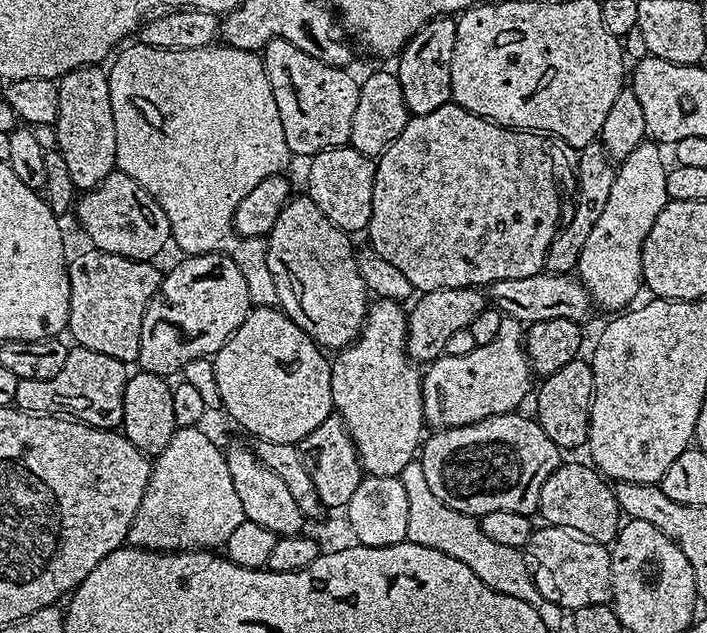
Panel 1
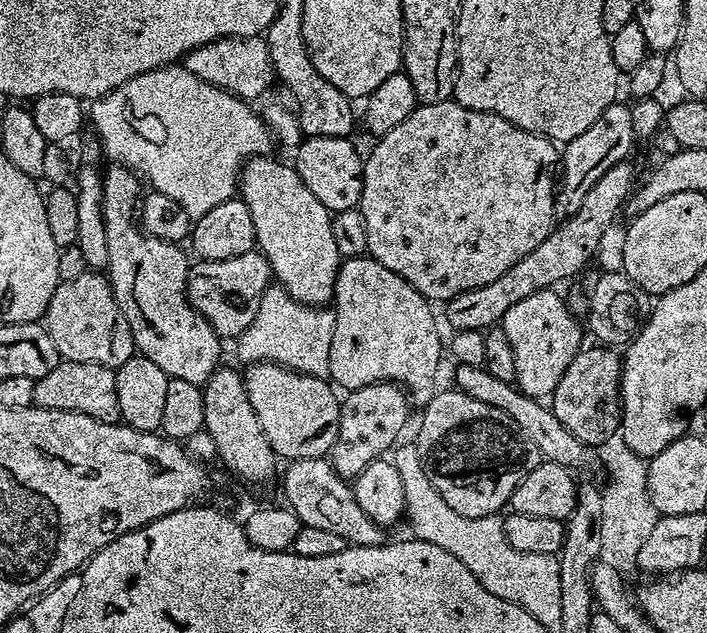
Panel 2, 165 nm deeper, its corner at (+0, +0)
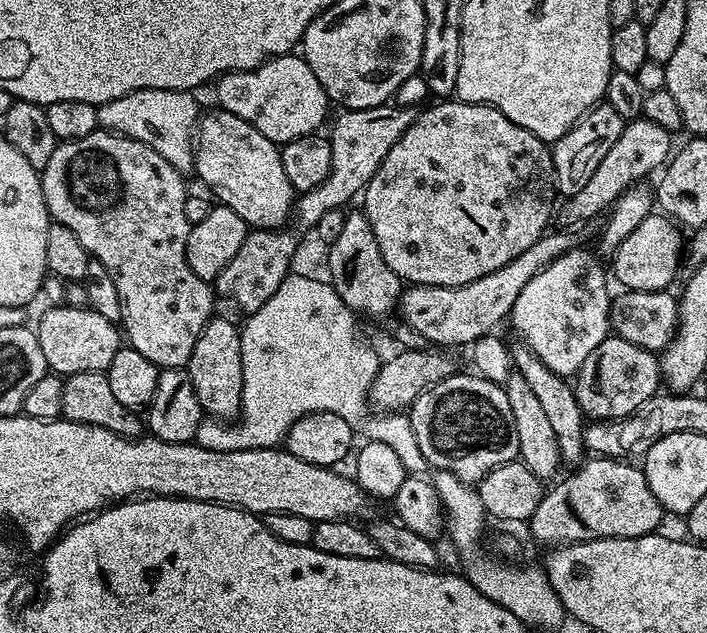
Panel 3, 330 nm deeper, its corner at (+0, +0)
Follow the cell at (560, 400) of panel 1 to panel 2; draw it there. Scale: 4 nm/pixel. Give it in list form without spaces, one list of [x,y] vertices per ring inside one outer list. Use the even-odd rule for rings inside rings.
[[[581,347],[580,353],[566,366],[558,386],[554,386],[550,407],[554,418],[562,422],[578,442],[586,442],[591,448],[599,445],[620,431],[620,370],[622,360],[611,347]]]

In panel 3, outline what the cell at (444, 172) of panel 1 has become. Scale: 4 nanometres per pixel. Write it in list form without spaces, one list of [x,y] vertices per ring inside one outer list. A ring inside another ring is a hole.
[[[455,98],[436,102],[433,108],[425,107],[424,113],[413,119],[412,125],[405,130],[402,138],[394,142],[390,154],[382,158],[382,166],[370,178],[370,182],[364,187],[362,193],[362,211],[364,217],[370,222],[374,230],[374,238],[378,238],[378,250],[382,250],[382,258],[386,258],[386,266],[394,270],[394,274],[400,276],[401,281],[409,285],[425,284],[426,286],[466,286],[466,282],[474,282],[474,278],[482,278],[482,274],[494,274],[506,262],[514,262],[522,250],[527,250],[538,242],[540,236],[549,231],[548,219],[553,219],[554,206],[552,210],[552,199],[557,199],[558,193],[552,174],[552,149],[543,140],[539,140],[530,130],[510,122],[506,114],[492,108],[489,104],[464,104]]]

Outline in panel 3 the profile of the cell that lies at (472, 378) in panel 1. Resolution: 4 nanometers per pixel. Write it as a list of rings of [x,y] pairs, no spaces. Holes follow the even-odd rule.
[[[574,246],[566,254],[547,264],[537,276],[530,278],[522,294],[518,294],[518,302],[514,302],[512,307],[510,324],[516,327],[516,332],[520,335],[519,339],[528,345],[531,352],[538,354],[538,358],[542,358],[542,362],[546,362],[546,366],[550,366],[554,374],[559,376],[575,377],[582,362],[590,358],[590,350],[594,350],[594,346],[601,344],[610,334],[609,277],[606,275],[605,265],[603,268],[600,264],[604,265],[599,255],[592,254],[592,257],[588,257],[586,249]]]

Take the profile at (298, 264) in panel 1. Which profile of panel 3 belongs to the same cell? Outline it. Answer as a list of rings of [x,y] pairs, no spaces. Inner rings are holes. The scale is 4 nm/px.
[[[215,110],[216,112],[205,111],[201,115],[198,131],[194,136],[194,172],[195,175],[200,175],[200,180],[217,196],[219,203],[223,207],[234,210],[234,214],[238,214],[238,218],[242,218],[247,222],[249,229],[255,230],[257,228],[270,228],[273,230],[280,230],[285,227],[284,224],[294,212],[294,193],[290,186],[290,178],[286,178],[286,170],[282,170],[282,158],[280,157],[280,148],[270,138],[266,138],[266,134],[258,134],[258,130],[254,126],[250,126],[250,122],[242,122],[242,118],[238,118],[238,114],[230,114],[223,110]]]

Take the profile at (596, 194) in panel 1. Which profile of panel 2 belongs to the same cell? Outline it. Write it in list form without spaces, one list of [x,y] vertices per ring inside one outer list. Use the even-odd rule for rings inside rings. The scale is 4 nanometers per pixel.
[[[617,102],[606,106],[602,114],[598,114],[594,126],[590,130],[582,130],[578,138],[567,141],[562,148],[564,165],[558,168],[558,183],[554,188],[552,198],[552,215],[557,221],[563,221],[577,214],[583,198],[593,189],[594,184],[602,178],[602,174],[629,159],[628,151],[632,143],[637,143],[638,137],[632,129],[632,110],[626,103]]]

